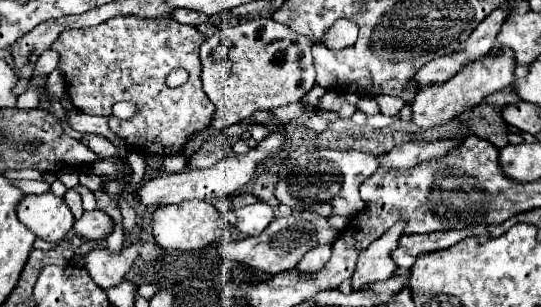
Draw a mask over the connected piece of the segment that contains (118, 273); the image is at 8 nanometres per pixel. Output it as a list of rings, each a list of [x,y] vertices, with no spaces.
[[[134,243],[120,253],[108,253],[106,249],[92,249],[84,255],[84,269],[90,273],[94,283],[98,283],[102,289],[114,287],[120,281],[124,281],[124,275],[128,273],[130,265],[138,257],[140,243]]]

